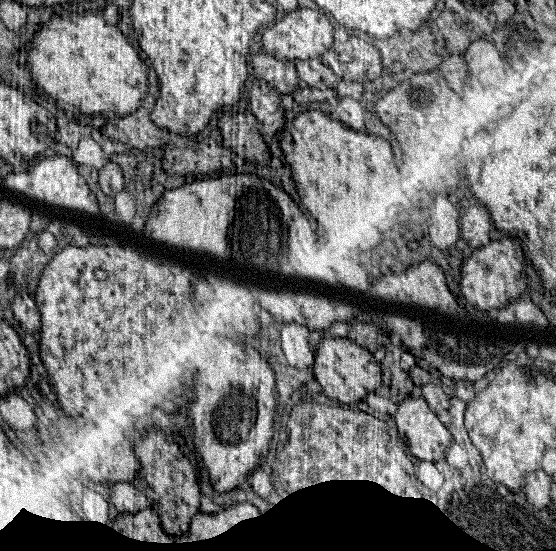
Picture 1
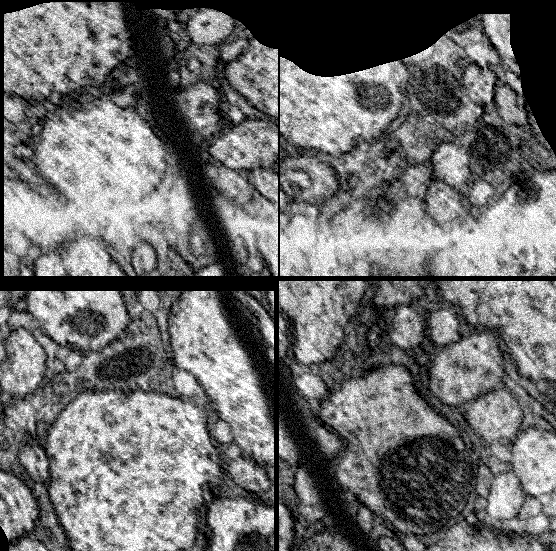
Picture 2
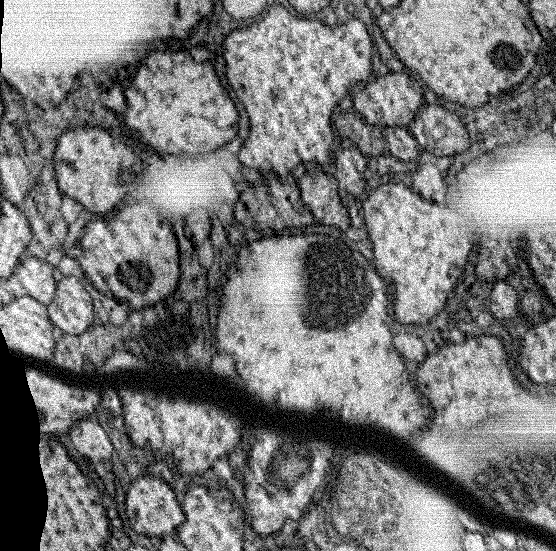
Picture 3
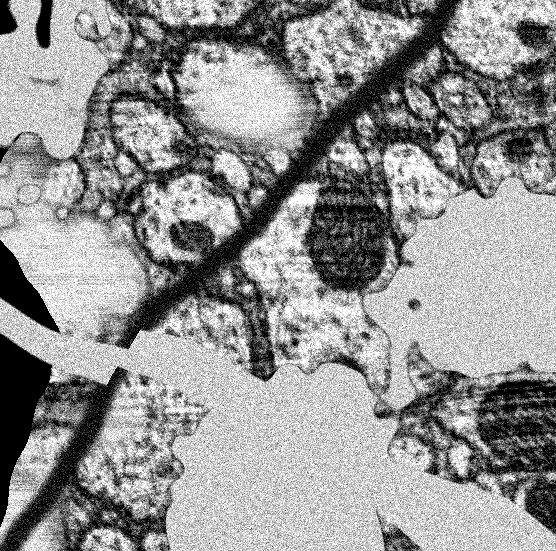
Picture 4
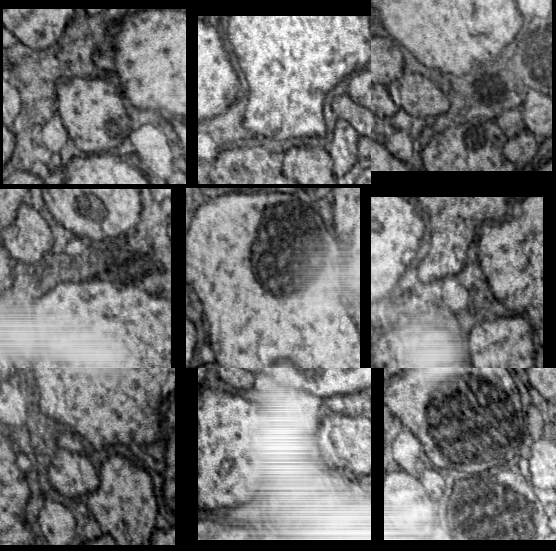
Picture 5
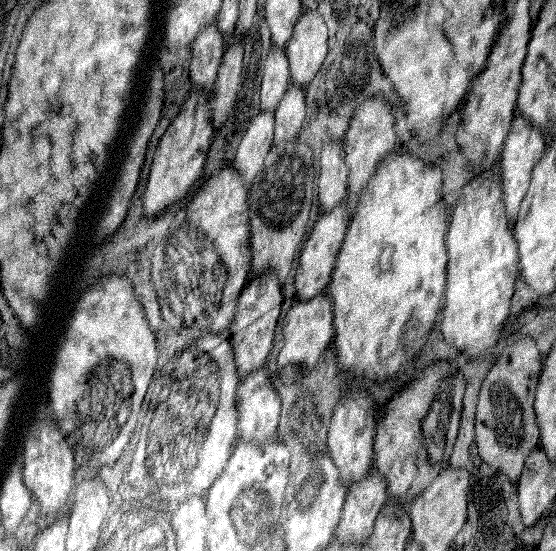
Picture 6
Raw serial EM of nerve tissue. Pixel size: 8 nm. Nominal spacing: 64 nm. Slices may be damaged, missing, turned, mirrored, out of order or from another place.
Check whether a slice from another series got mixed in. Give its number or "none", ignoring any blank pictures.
6

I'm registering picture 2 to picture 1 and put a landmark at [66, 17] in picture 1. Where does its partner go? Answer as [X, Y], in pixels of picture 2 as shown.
[73, 108]

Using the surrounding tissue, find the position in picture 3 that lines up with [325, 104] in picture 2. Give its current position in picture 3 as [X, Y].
[464, 56]

